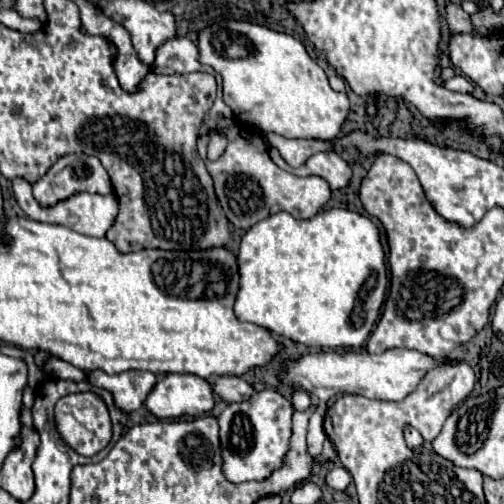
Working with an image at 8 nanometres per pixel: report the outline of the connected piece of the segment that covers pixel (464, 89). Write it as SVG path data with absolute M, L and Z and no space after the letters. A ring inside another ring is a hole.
M454 75L454 77L448 79L444 85L446 85L450 91L458 91L458 93L474 93L472 81L470 81L468 77L464 77L464 75Z

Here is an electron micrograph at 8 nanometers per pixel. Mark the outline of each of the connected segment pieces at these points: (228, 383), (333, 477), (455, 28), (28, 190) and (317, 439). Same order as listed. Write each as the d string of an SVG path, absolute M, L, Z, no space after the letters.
M214 377L212 379L212 391L226 403L234 401L246 401L254 391L242 377Z
M338 467L338 469L332 469L328 475L326 475L326 485L336 489L336 491L344 491L348 485L350 485L350 473L344 469L344 467Z
M448 3L446 13L448 13L448 25L450 25L452 33L474 33L472 19L466 11L462 11L462 7Z
M12 179L14 185L14 197L18 201L18 205L22 207L22 211L34 219L34 221L42 221L42 223L52 223L52 225L64 225L68 229L74 229L82 235L88 237L104 237L106 231L112 227L116 215L118 215L118 201L114 195L98 195L98 193L74 193L72 197L58 201L56 205L50 207L42 207L34 195L32 195L32 185L26 179Z
M392 349L382 355L362 353L316 353L304 355L300 361L288 363L288 373L282 375L284 383L292 383L302 387L304 391L316 395L320 399L315 413L311 416L307 433L307 449L312 457L321 454L323 443L327 436L324 430L324 418L327 411L326 401L336 393L358 393L370 399L384 399L384 401L400 401L410 395L420 379L436 367L436 361L420 351L414 349Z

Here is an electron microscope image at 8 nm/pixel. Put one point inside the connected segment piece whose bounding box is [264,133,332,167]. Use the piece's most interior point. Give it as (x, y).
(294, 151)

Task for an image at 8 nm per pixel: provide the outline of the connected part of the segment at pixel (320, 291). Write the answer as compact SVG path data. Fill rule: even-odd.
M324 209L312 219L294 219L290 213L276 213L258 221L246 231L238 251L240 291L236 297L236 317L270 329L276 335L310 347L360 349L372 325L380 317L386 295L386 263L380 231L368 217L348 209ZM358 307L358 327L352 315Z

